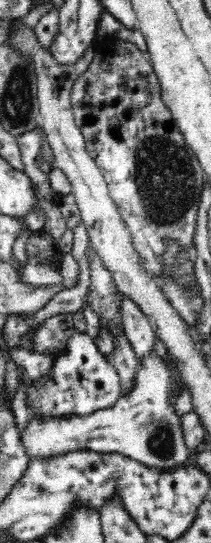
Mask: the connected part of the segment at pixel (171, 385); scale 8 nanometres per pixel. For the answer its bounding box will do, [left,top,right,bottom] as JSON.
[20,353,191,470]

